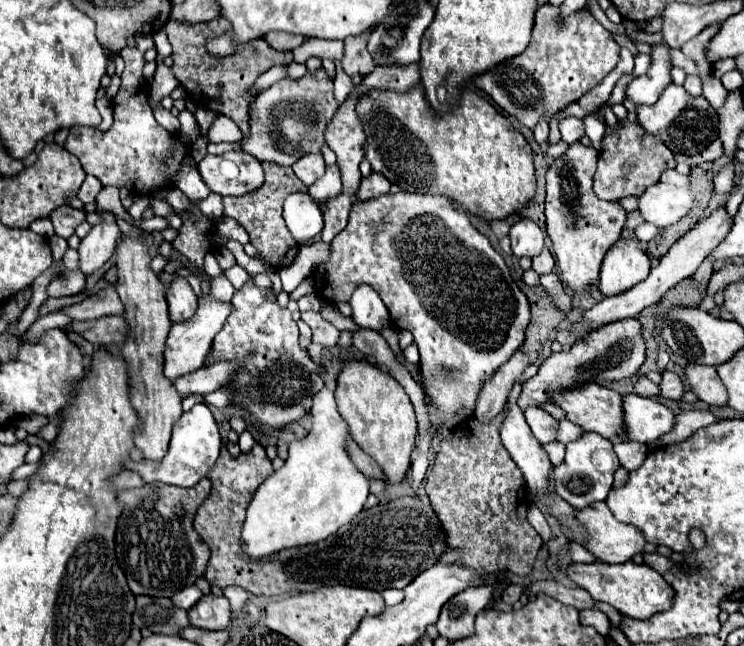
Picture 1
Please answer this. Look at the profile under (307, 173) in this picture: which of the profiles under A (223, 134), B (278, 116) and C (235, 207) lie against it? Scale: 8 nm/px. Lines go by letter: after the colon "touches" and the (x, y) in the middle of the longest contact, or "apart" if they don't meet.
A: apart
B: touches (305, 155)
C: touches (297, 177)

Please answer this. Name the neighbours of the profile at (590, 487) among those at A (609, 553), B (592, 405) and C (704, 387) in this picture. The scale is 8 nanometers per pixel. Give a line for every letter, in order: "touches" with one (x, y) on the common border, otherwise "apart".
A: touches (590, 504)
B: touches (600, 434)
C: apart

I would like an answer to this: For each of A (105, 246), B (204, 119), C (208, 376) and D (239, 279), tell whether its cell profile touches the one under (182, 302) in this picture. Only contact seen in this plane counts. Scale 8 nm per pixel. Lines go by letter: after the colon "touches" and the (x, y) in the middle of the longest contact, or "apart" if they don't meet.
A: apart
B: apart
C: apart
D: apart

